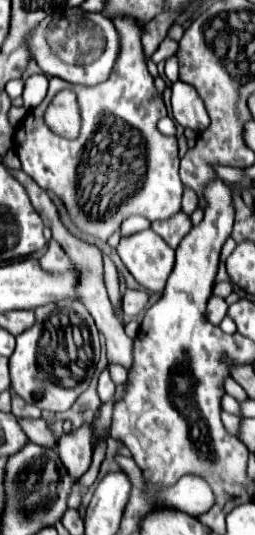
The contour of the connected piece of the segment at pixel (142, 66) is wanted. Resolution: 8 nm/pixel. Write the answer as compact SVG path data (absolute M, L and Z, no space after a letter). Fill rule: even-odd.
M112 20L120 36L120 54L114 64L114 72L108 80L96 86L74 86L62 84L62 78L50 78L50 88L40 106L32 108L28 116L16 128L16 154L22 162L22 170L44 190L52 190L68 208L74 224L84 232L100 240L108 240L120 224L132 216L146 216L150 222L166 220L180 210L182 182L178 176L178 142L174 136L164 136L158 132L156 124L166 116L166 106L154 88L154 78L146 68L146 56L142 50L142 26L134 20ZM70 88L78 96L82 112L82 130L76 140L60 138L44 124L44 110L56 92Z

